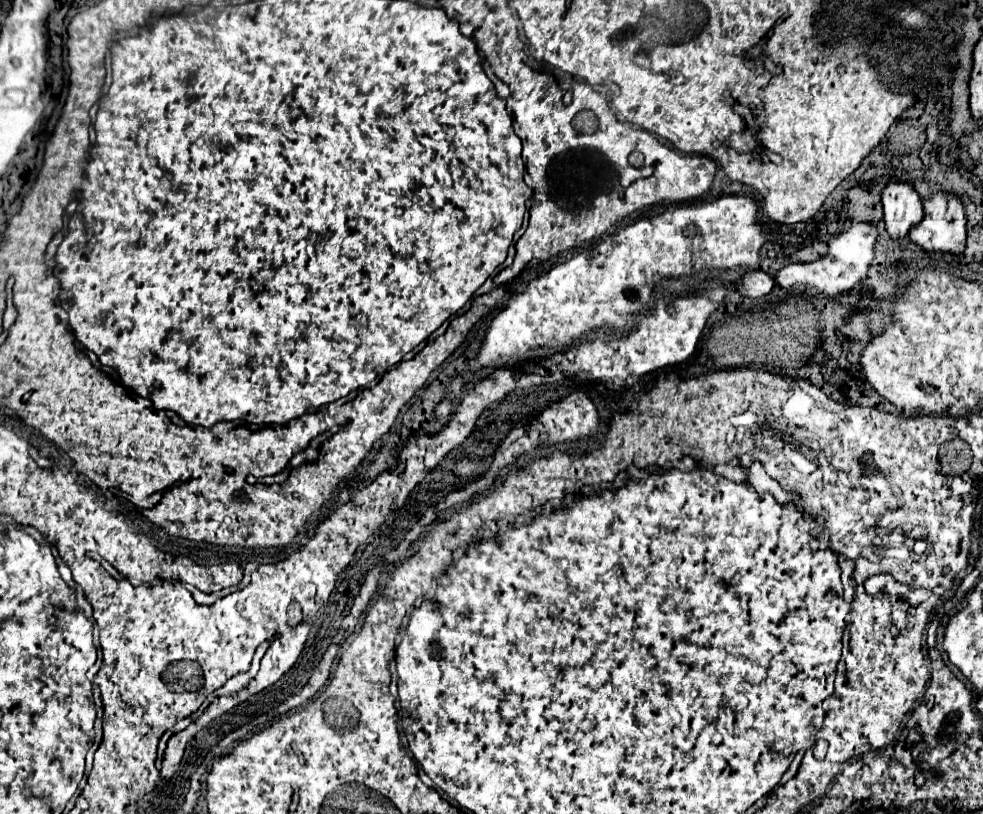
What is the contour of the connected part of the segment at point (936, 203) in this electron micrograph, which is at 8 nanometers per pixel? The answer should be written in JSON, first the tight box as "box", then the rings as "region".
{"box":[910,194,966,256],"region":[[[934,194],[930,200],[924,202],[924,218],[916,228],[912,228],[910,240],[912,240],[912,236],[922,240],[922,242],[914,242],[914,244],[918,244],[926,252],[950,252],[954,256],[964,252],[964,246],[966,246],[966,214],[964,214],[962,202],[952,194]]]}

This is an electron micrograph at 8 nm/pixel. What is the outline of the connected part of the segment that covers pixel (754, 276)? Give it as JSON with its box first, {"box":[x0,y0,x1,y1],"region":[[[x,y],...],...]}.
{"box":[738,270,774,298],"region":[[[756,270],[744,276],[742,284],[738,284],[738,290],[748,298],[760,298],[760,296],[766,296],[772,290],[772,286],[774,286],[774,280],[762,270]]]}

